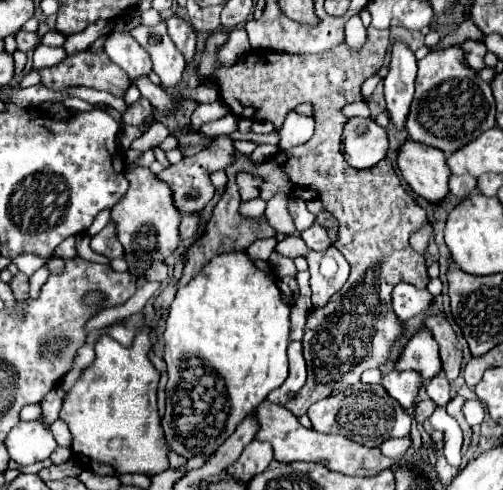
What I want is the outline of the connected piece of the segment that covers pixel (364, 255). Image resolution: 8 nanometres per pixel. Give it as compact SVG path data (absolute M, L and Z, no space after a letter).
M368 26L366 36L368 36L366 44L360 50L348 48L346 42L342 42L336 48L326 50L322 54L304 54L304 56L270 52L270 50L250 50L238 62L234 62L232 66L224 66L224 64L220 64L220 60L217 60L216 50L218 50L218 46L226 44L228 34L224 30L216 30L214 34L208 36L204 52L202 52L203 56L200 56L201 60L198 62L198 68L196 68L196 74L198 74L198 78L202 82L204 80L212 80L212 78L216 80L220 98L230 108L230 112L234 116L250 118L250 120L268 120L275 128L280 128L285 116L298 104L312 104L312 108L314 108L316 132L314 132L312 140L306 146L298 146L298 148L288 150L288 152L278 152L272 158L268 158L266 162L262 162L262 164L252 162L242 152L234 154L236 160L226 168L226 176L228 176L226 190L224 190L220 202L214 206L204 234L186 250L188 260L186 260L186 266L184 266L184 276L182 276L182 280L178 284L178 286L182 286L182 282L188 282L194 274L198 274L198 270L214 254L220 254L220 252L226 252L226 250L246 250L254 240L276 236L276 230L268 224L268 220L264 216L254 220L254 218L244 218L240 214L238 186L234 182L238 170L256 172L258 176L262 176L268 182L268 188L272 188L274 194L276 192L284 192L288 198L300 198L300 200L318 198L318 200L324 202L324 208L330 214L334 214L336 220L340 222L340 230L338 230L340 238L336 240L334 246L346 256L346 260L350 264L350 278L346 280L342 290L338 290L330 298L330 302L324 308L312 310L312 314L308 316L308 322L306 322L306 328L304 328L304 338L302 338L304 358L306 358L306 366L308 366L308 380L302 386L302 390L284 404L284 408L294 412L296 416L306 414L308 408L314 402L324 400L330 392L340 390L342 386L352 386L352 384L360 382L360 374L364 370L380 368L386 362L386 358L388 358L390 346L394 344L394 340L402 332L402 322L398 320L398 316L392 312L392 306L390 306L390 290L398 282L408 282L408 284L414 284L418 288L426 288L426 284L428 284L428 272L426 272L424 254L416 252L410 246L410 236L414 234L414 230L422 228L424 224L428 224L428 220L426 220L424 210L418 204L416 204L416 210L414 210L414 198L400 184L400 178L398 178L392 162L388 158L384 158L374 168L358 170L358 168L352 168L344 160L342 130L344 130L348 118L342 114L342 108L346 104L362 100L362 94L360 94L362 82L382 68L386 52L388 52L388 46L390 46L390 28L388 30L376 30L374 26Z

